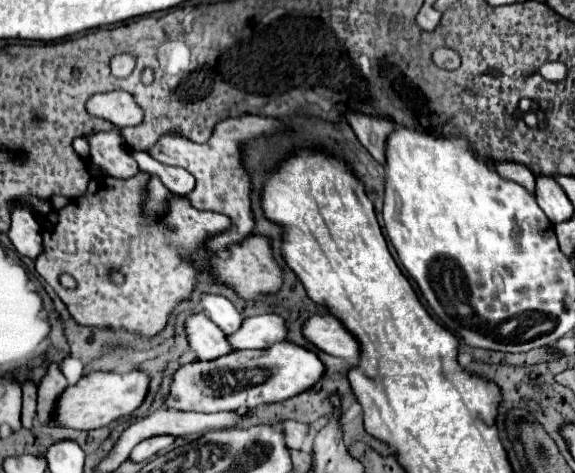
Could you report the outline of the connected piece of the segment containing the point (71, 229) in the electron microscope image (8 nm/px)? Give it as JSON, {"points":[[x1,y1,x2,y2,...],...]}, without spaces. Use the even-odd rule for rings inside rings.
{"points":[[138,174,130,180,118,180,110,176,96,176,90,180,84,196,72,200,62,210,52,210,46,214,42,228,50,236,44,238,44,254,36,258,36,272,54,288,58,298,66,304,68,312,78,324,98,326,98,328,126,328,130,332,138,332,142,336,158,334,168,320,170,310,184,298,190,296,196,280,194,268,190,266,190,258,186,256,192,250,202,250,204,242,212,234,220,234,230,226,230,218,220,216,216,212,202,212,190,206,186,198,170,200,168,216,162,224,148,224,142,216,144,202,144,186,148,182,148,174],[118,268,126,276,126,284,114,286,110,280,110,270],[68,272,76,278,78,288,68,292,60,286,58,276]]}

